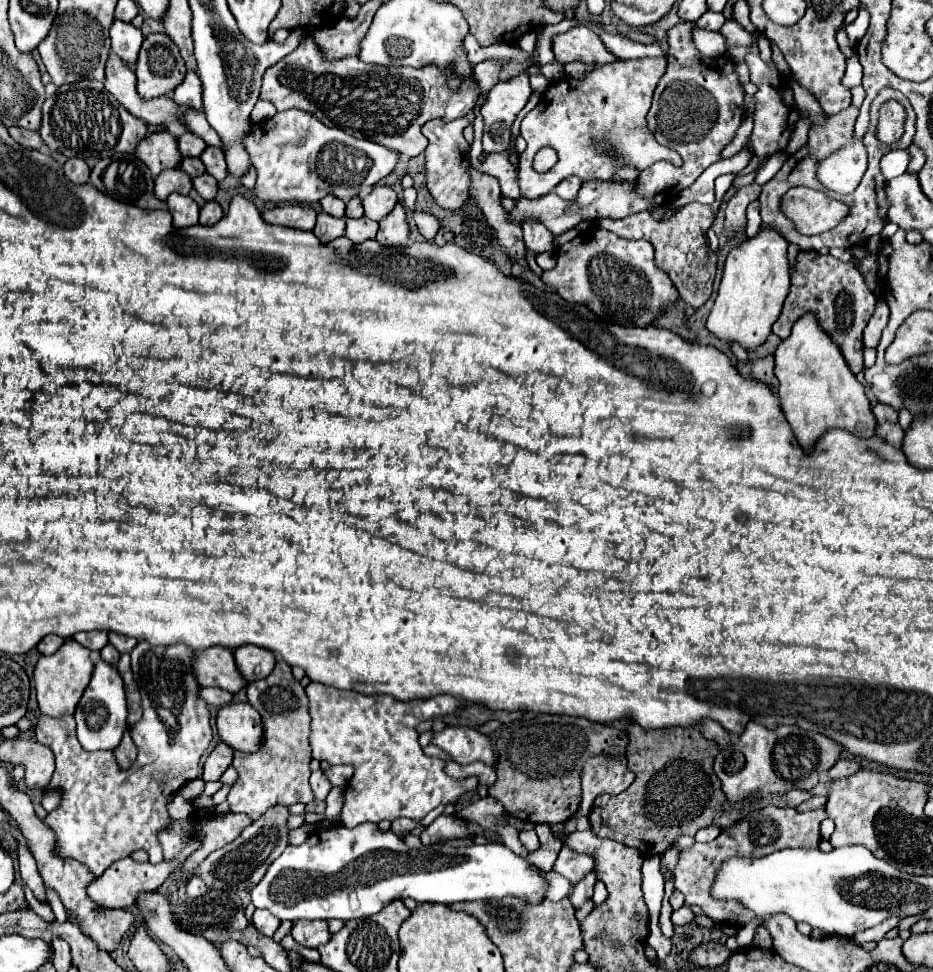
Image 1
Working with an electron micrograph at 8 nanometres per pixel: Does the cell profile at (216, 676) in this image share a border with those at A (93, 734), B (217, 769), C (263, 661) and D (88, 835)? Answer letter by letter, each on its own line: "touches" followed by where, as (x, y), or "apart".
A: apart
B: apart
C: touches (238, 667)
D: touches (194, 671)

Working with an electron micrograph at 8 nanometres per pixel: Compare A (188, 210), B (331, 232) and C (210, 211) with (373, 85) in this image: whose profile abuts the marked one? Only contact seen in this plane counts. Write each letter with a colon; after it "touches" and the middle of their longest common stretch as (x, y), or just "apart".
A: apart
B: apart
C: apart

